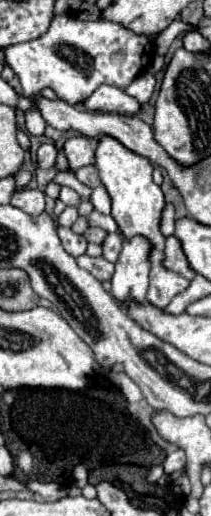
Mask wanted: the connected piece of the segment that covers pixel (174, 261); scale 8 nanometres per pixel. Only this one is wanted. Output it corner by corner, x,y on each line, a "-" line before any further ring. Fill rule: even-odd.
171,235
171,237
166,239
164,253
165,267
167,267
167,269
183,275
183,277
189,279
189,281
195,277
193,269
189,269
189,261
187,261
187,257
185,257
185,253
183,253
183,249
181,249
181,243
177,241
175,235

